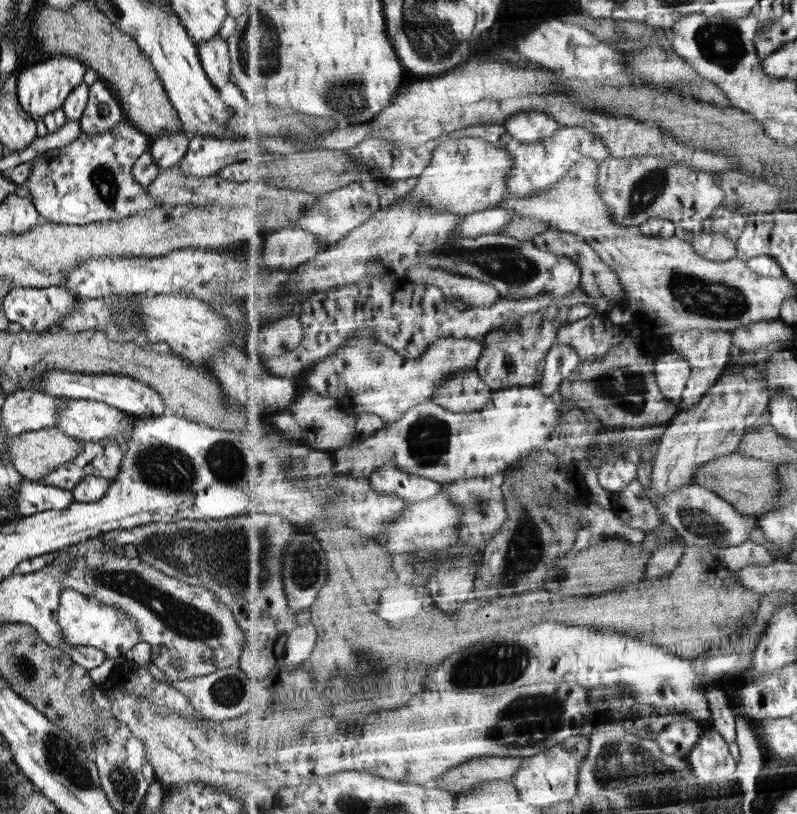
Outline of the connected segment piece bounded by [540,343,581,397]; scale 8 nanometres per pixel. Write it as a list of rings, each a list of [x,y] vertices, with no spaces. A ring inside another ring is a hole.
[[[559,343],[552,345],[544,366],[541,392],[549,397],[553,392],[559,391],[562,382],[571,378],[580,364],[580,356],[572,346]]]

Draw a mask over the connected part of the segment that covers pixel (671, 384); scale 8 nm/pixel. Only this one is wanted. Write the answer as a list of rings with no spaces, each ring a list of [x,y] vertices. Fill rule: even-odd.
[[[658,354],[656,359],[657,384],[675,404],[682,401],[682,394],[692,376],[692,364],[681,354]]]

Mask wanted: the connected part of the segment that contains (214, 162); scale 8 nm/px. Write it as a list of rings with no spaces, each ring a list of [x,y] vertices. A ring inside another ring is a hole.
[[[194,136],[189,140],[187,152],[178,163],[179,169],[191,177],[209,177],[217,174],[232,154],[232,149],[221,139]]]

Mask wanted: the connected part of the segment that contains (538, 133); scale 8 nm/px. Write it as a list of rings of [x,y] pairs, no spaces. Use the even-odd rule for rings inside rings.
[[[523,110],[510,116],[505,126],[516,140],[523,143],[537,143],[555,136],[562,128],[557,119],[540,110]]]

